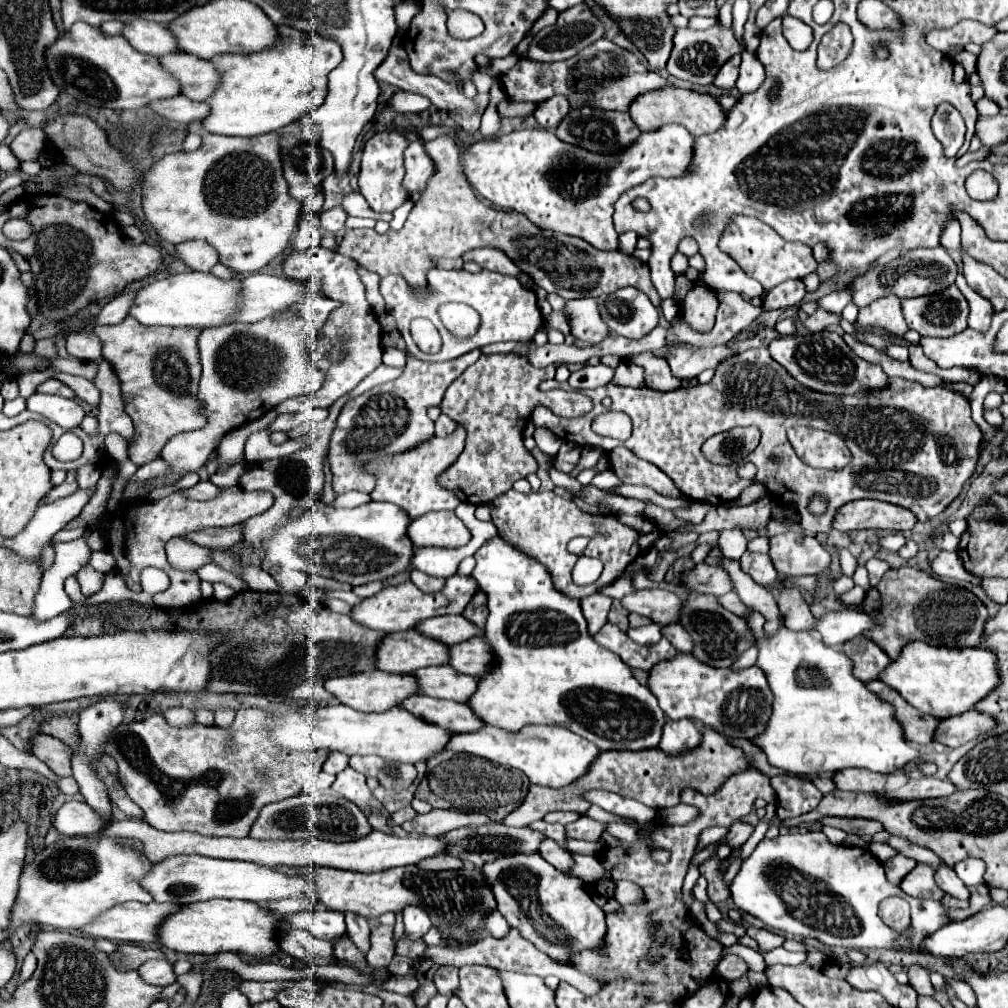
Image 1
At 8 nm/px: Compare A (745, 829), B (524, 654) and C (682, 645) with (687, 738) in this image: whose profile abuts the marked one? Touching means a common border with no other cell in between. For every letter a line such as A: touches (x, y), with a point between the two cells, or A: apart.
A: apart
B: touches (661, 732)
C: apart

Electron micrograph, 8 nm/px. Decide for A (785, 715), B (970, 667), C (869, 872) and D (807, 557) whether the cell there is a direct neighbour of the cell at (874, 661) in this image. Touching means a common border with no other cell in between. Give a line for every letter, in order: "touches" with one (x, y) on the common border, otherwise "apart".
A: touches (851, 665)
B: touches (884, 669)
C: apart
D: apart

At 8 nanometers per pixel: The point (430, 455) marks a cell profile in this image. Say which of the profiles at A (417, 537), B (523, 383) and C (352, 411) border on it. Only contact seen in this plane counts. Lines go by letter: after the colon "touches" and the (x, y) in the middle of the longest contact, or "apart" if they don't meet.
A: touches (432, 510)
B: touches (452, 464)
C: touches (389, 456)

